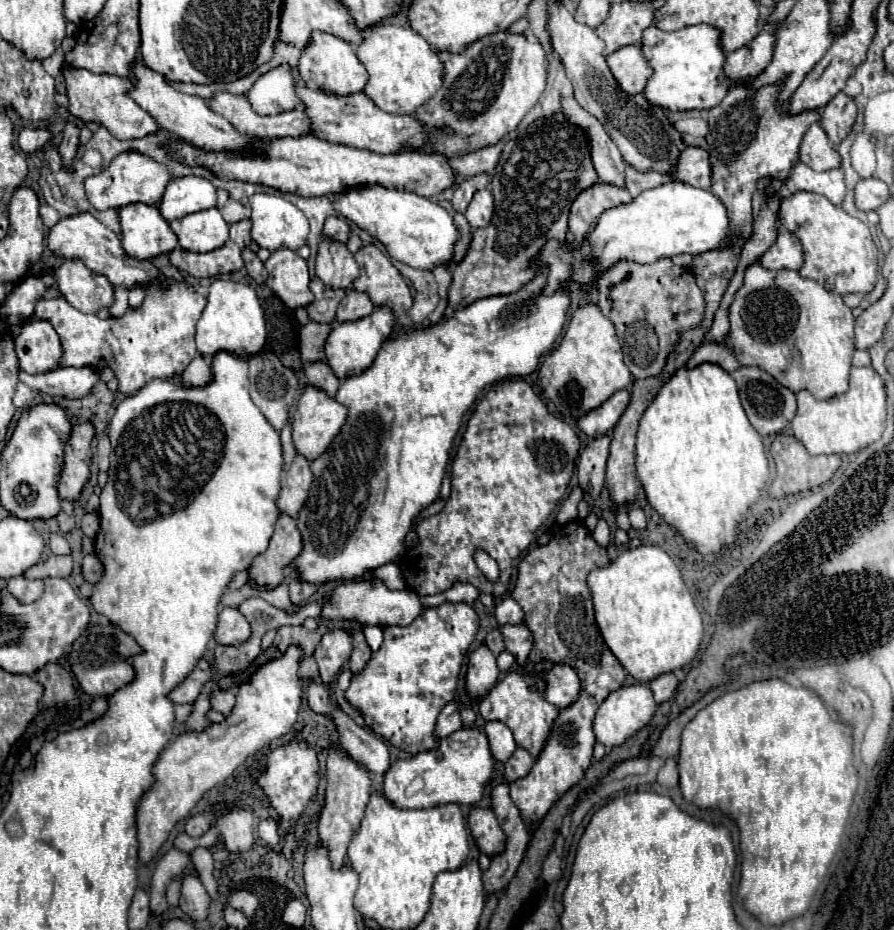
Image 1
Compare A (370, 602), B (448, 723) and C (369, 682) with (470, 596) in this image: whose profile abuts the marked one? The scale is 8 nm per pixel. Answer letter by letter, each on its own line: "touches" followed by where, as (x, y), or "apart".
A: touches (423, 602)
B: apart
C: touches (451, 603)

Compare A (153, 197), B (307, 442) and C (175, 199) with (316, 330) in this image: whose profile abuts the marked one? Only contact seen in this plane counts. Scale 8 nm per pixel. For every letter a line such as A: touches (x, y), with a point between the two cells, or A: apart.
A: apart
B: apart
C: apart

